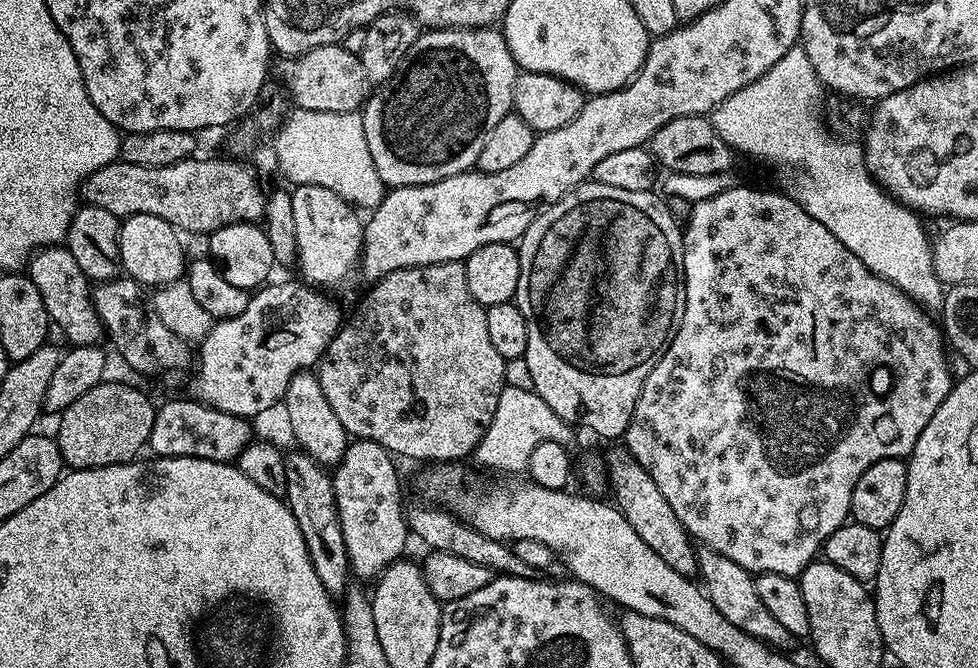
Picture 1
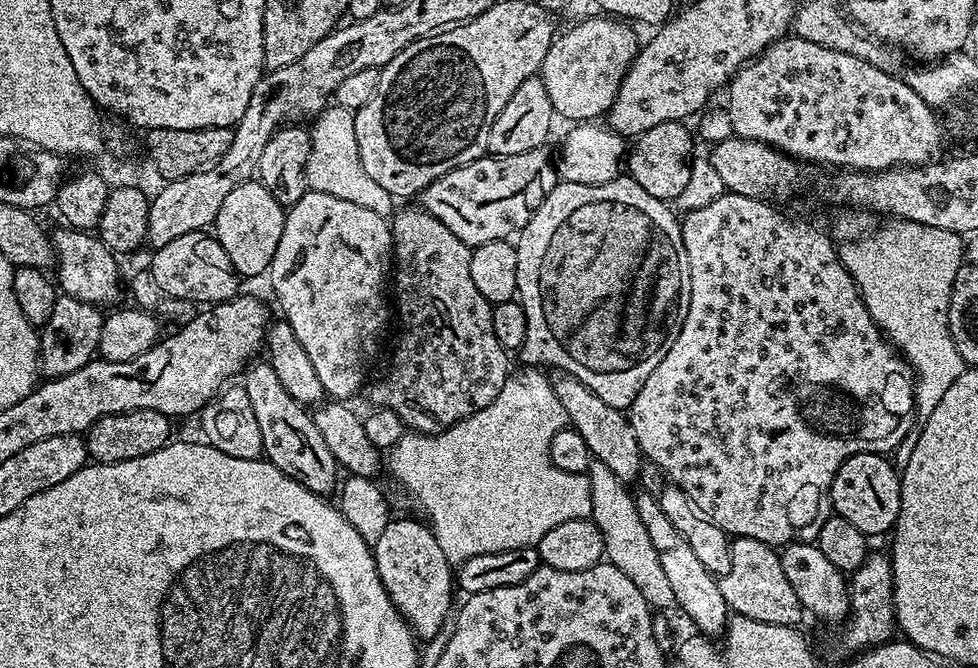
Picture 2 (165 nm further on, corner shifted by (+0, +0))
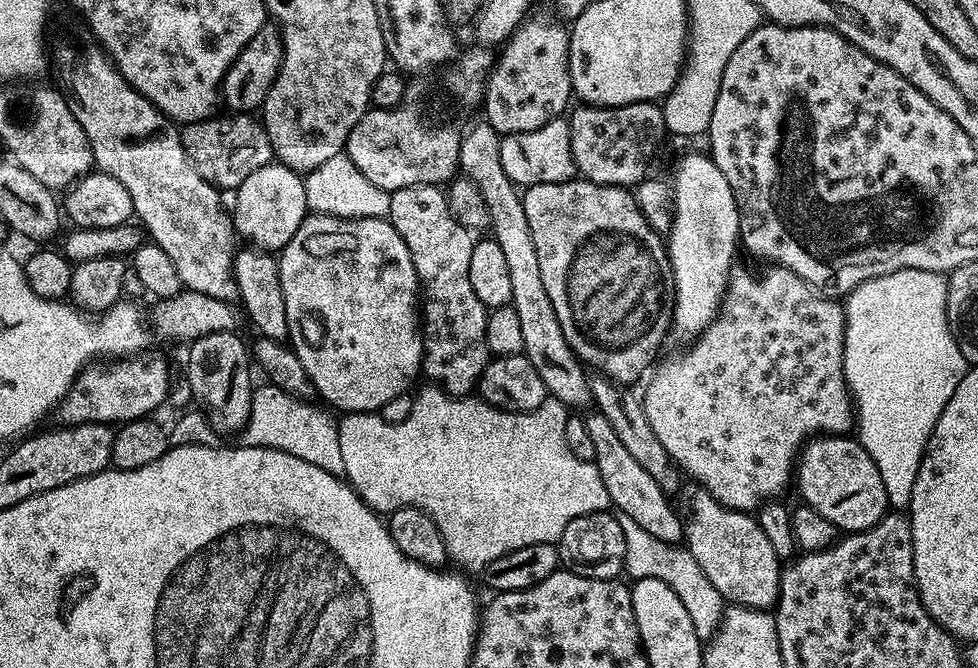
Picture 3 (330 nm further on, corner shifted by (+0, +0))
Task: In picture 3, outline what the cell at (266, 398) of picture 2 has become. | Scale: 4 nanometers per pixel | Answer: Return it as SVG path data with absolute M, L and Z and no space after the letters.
M71 15L62 17L57 22L56 29L55 24L51 29L50 64L51 67L52 64L56 67L56 76L61 84L59 87L66 93L72 105L74 118L78 118L82 130L86 130L95 167L110 174L110 178L118 178L118 182L122 182L122 186L130 190L135 219L147 235L148 232L152 235L149 236L151 243L166 250L181 285L187 291L210 294L210 298L218 298L227 304L235 305L240 298L234 278L238 237L229 209L226 204L224 208L220 201L221 189L216 188L199 173L195 162L184 149L181 129L126 80L87 23L79 15Z

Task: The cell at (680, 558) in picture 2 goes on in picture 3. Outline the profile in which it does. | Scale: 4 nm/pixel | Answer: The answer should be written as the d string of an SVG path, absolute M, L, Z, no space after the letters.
M595 410L589 412L583 419L586 430L594 441L594 463L598 474L602 474L611 507L617 513L634 518L634 522L638 522L638 526L642 526L646 534L654 534L654 538L664 540L667 544L679 545L684 538L684 520L681 513L679 516L672 509L673 501L662 490L662 486L658 486L658 482L654 482L654 478L646 474L646 470L642 470L642 465L634 459L630 450L626 450L626 445L618 438L614 426L606 422L604 415Z

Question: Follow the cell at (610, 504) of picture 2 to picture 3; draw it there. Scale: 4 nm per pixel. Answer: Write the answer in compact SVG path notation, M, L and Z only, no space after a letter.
M626 515L619 517L620 525L626 538L626 558L624 559L624 572L632 575L633 581L642 578L658 578L682 598L682 606L690 613L690 622L694 622L694 630L699 634L701 641L711 640L712 635L720 628L720 623L724 621L724 609L726 601L718 590L714 590L714 582L702 574L702 566L694 562L694 558L689 554L687 547L667 544L664 540L654 538L654 534L646 534L634 518Z

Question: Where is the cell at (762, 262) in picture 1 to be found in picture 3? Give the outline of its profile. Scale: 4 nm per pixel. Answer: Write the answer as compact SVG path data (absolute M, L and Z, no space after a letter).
M775 266L763 270L765 272L761 276L755 276L752 272L733 271L728 277L728 292L724 295L720 313L712 319L708 329L691 341L681 356L672 356L660 369L657 367L651 373L652 381L642 391L646 418L650 418L654 434L658 434L658 442L666 446L666 454L670 454L670 458L685 473L690 472L697 479L699 487L705 488L720 504L746 513L759 509L761 504L781 495L779 492L793 479L800 449L812 437L821 434L848 434L854 428L852 395L848 393L848 383L844 377L844 304L839 299L817 292L790 270Z

